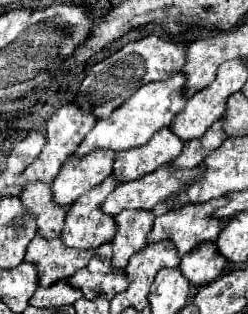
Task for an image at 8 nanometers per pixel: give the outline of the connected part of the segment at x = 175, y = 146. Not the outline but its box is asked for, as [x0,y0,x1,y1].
[112,128,184,182]

